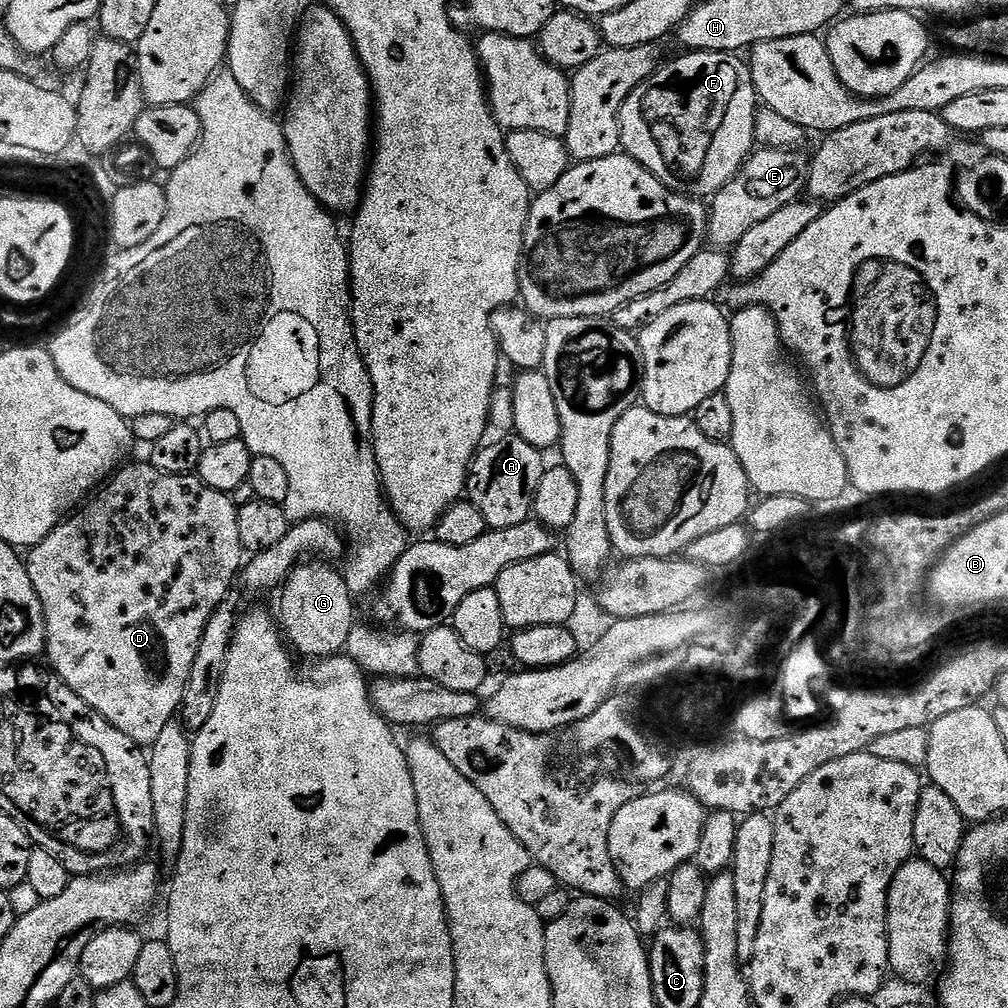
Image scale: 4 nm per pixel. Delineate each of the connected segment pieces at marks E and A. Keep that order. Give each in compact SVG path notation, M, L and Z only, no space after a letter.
M760 148L753 151L736 171L736 177L726 182L726 186L722 186L722 190L711 197L710 207L707 209L706 240L713 249L735 248L742 234L750 230L750 226L758 226L758 222L763 222L765 218L770 218L770 214L782 210L782 206L801 199L806 188L806 168L803 163L800 165L796 155L795 151L779 148Z
M500 438L496 441L497 444L489 443L476 453L466 489L470 502L482 510L482 518L486 518L492 530L518 526L532 516L532 499L546 471L546 463L540 457L543 456L541 449L519 438Z

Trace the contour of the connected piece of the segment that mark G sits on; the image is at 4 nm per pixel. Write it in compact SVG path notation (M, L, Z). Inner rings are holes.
M328 562L301 563L292 569L279 593L278 627L287 647L297 657L309 656L312 662L343 653L354 627L353 594L346 586L343 575L337 569L335 572L332 567Z

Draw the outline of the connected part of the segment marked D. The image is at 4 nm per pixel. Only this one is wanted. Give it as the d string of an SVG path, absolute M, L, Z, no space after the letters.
M147 462L131 464L121 467L103 485L102 491L95 499L85 503L75 514L69 515L41 544L31 549L27 553L26 563L30 582L34 582L34 590L42 602L44 646L46 657L48 656L49 662L52 663L49 664L51 671L55 672L66 686L70 686L70 690L74 690L78 698L82 698L97 714L106 718L106 722L122 730L126 738L133 740L137 746L151 746L154 738L162 734L166 722L173 720L179 713L180 705L184 703L186 686L194 670L194 658L198 654L202 634L216 609L227 601L224 599L227 598L232 583L235 580L237 583L246 563L246 553L238 538L238 504L237 501L232 501L235 499L229 493L206 486L195 474L171 476L154 470Z

